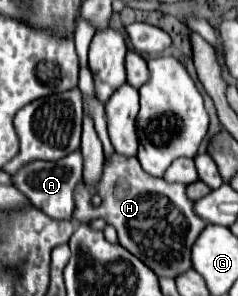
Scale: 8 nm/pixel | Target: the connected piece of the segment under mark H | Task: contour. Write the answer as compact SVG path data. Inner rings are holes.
M112 154L104 156L104 170L98 184L90 186L82 180L76 186L72 218L80 224L96 218L106 220L106 224L116 228L120 244L154 270L156 276L174 278L192 268L190 248L206 226L206 222L194 214L194 202L188 200L184 190L184 184L170 184L144 172L134 156ZM94 194L102 198L100 206L92 206L90 198Z

